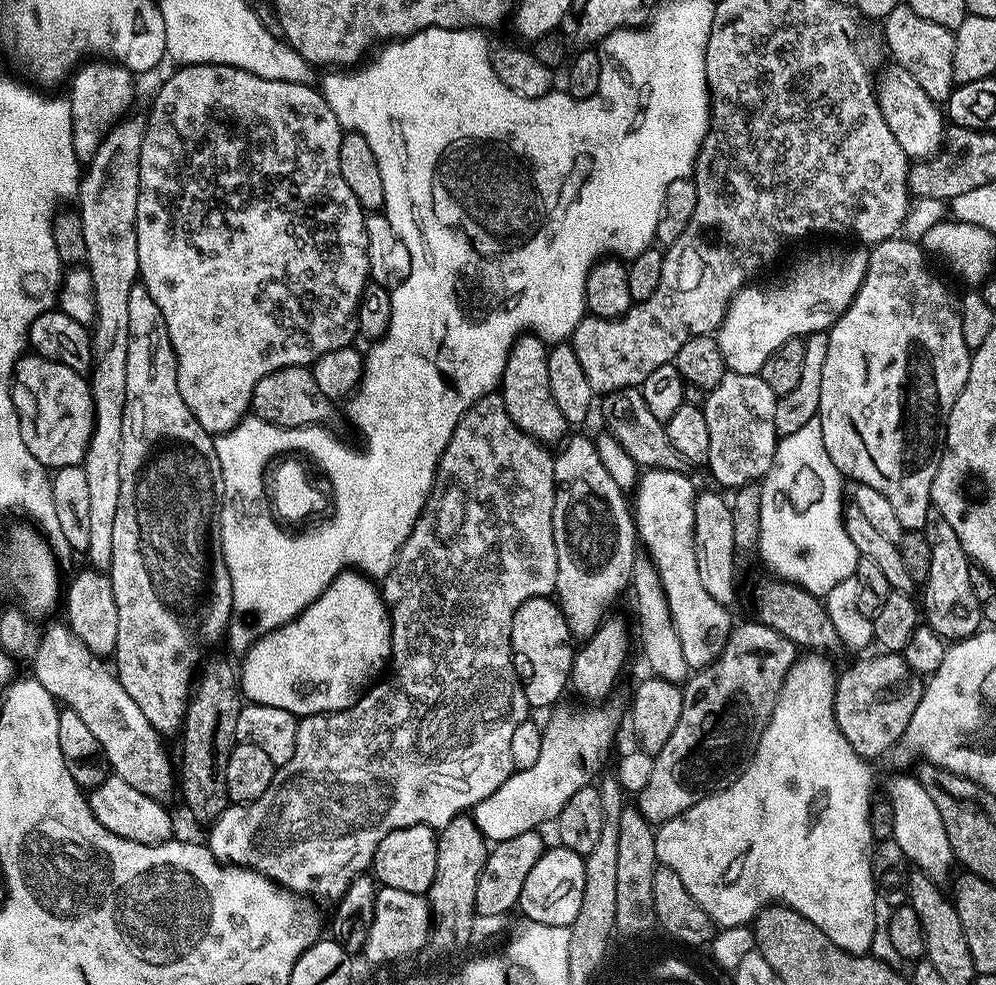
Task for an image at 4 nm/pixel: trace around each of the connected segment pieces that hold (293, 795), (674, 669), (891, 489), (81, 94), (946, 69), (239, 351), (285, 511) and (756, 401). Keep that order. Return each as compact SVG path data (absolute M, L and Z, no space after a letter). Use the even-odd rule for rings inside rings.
M503 395L483 396L465 410L464 417L449 435L446 450L440 455L440 465L436 468L436 479L431 481L432 492L428 494L428 501L414 522L406 542L396 553L392 569L382 580L382 595L392 618L390 668L396 671L396 680L381 679L379 683L373 683L346 710L326 712L323 716L305 716L299 721L294 758L277 767L270 786L266 786L266 794L262 794L262 798L252 804L232 804L207 829L206 845L217 860L232 866L252 868L270 877L281 888L304 898L338 898L354 877L371 869L378 842L382 842L386 834L419 824L428 824L437 830L445 828L455 816L475 809L478 802L490 798L490 794L494 794L494 790L498 790L498 786L502 786L502 782L512 776L514 769L510 758L510 738L514 738L514 730L518 730L518 726L522 726L522 722L530 716L524 686L512 661L512 616L518 606L522 606L522 602L535 596L551 597L556 591L558 554L554 546L552 519L557 480L554 478L553 459L553 453L545 445L526 434L512 421L504 405Z
M637 555L632 567L631 595L636 595L636 624L640 627L640 648L644 651L644 660L652 667L653 677L668 680L671 684L683 685L690 675L686 657L682 654L682 642L678 642L678 630L674 630L674 618L670 614L670 606L666 602L664 587L660 581L658 570L652 565L647 555Z
M903 238L883 240L881 244L875 245L868 252L868 269L858 294L852 299L851 306L827 331L826 366L822 366L822 394L818 413L822 426L822 442L826 442L826 454L830 454L834 466L838 466L840 473L849 481L874 486L878 494L884 495L890 502L890 506L894 506L894 511L898 514L898 522L902 522L905 530L923 529L930 519L932 483L934 474L938 474L940 459L944 453L944 435L948 425L948 415L962 386L966 386L966 378L970 374L972 361L970 350L966 346L966 338L962 338L962 322L957 305L954 300L952 304L952 296L948 293L947 286L928 269L927 259L929 260L929 257L919 243Z
M94 58L85 61L77 67L68 86L71 102L71 137L73 139L75 156L81 163L92 161L95 152L101 146L104 135L128 111L132 99L136 96L135 76L131 69L107 58ZM91 60L94 60L90 62Z
M904 2L897 3L896 8L890 10L890 14L885 16L882 21L882 27L884 27L884 40L888 43L893 58L896 59L893 61L899 67L905 68L915 78L918 86L922 86L922 90L926 90L926 94L931 100L937 102L947 101L948 95L954 87L954 46L956 45L954 32L947 29L946 26L920 18Z
M183 65L179 67L156 92L156 97L152 100L152 109L146 115L146 123L144 126L144 137L142 138L142 154L138 158L138 214L136 215L136 237L138 238L138 266L140 274L139 283L146 286L146 290L150 290L150 298L154 298L154 302L158 305L158 310L162 310L162 318L166 318L166 330L170 334L170 342L174 346L174 354L176 355L176 369L178 370L178 390L182 394L182 402L186 402L186 406L190 406L190 414L194 414L194 418L198 418L198 426L202 426L202 430L219 434L229 432L235 424L239 424L241 420L249 415L252 407L252 395L254 394L254 386L258 386L258 382L262 378L266 378L266 374L270 374L274 370L282 370L283 368L295 368L301 362L312 362L319 353L338 350L340 347L351 345L357 339L358 329L356 326L356 311L360 305L360 294L365 284L370 280L370 269L367 250L367 232L364 229L364 220L366 217L365 209L360 207L358 198L354 198L350 186L346 186L346 178L342 178L342 170L338 166L338 146L340 145L340 137L342 129L336 120L334 110L330 110L330 106L324 100L323 95L319 91L315 92L315 87L307 84L295 84L294 82L268 81L266 78L260 78L254 73L248 73L244 69L238 69L230 65ZM246 160L256 160L256 190L246 195L251 200L251 207L241 202L240 187L246 182L246 172L250 172L250 168L246 170Z
M284 448L273 453L273 457L264 461L264 468L260 477L263 514L278 512L275 524L288 526L288 535L293 542L302 544L304 540L314 534L329 533L330 528L341 523L339 513L339 501L335 496L335 481L331 477L330 470L308 448Z
M725 371L722 382L718 382L718 386L707 393L702 405L706 426L710 429L710 450L706 468L707 471L712 471L712 476L721 484L721 489L744 488L752 483L755 485L763 481L775 464L778 437L774 430L774 410L777 399L774 390L770 390L770 386L766 386L766 382L758 374L751 376L729 371Z

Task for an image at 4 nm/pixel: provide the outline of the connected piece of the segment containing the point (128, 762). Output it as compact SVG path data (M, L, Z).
M60 623L48 627L43 632L32 656L31 673L58 702L78 712L82 722L93 732L94 738L101 742L113 775L122 778L130 786L134 786L135 790L140 790L142 794L154 800L167 801L166 798L171 794L172 787L175 784L177 787L178 776L177 773L176 776L172 773L172 760L168 757L159 734L156 733L157 725L148 720L146 714L142 714L138 702L134 702L134 698L126 694L126 688L122 686L115 673L103 664L105 663L95 656L83 641L71 633L67 625Z

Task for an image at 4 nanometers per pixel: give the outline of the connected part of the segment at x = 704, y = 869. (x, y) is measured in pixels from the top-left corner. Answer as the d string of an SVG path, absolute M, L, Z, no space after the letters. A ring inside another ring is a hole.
M815 650L809 651L807 654L801 655L790 666L790 670L784 679L784 685L780 691L780 698L776 701L770 722L766 726L766 730L762 734L762 738L758 742L756 752L748 761L748 767L741 772L739 778L732 784L727 784L723 790L716 792L712 796L702 798L702 802L698 802L694 806L690 806L690 810L686 810L681 816L675 816L666 821L665 824L656 828L656 859L661 865L670 870L674 870L674 874L678 874L678 878L682 878L682 886L686 886L686 890L690 890L690 898L694 898L694 902L698 902L698 906L702 906L702 910L706 910L706 914L712 919L713 925L720 928L733 928L739 924L751 925L755 921L756 916L763 908L769 904L787 904L789 908L793 908L798 914L802 914L810 922L814 922L814 926L818 926L818 930L822 930L826 934L826 938L830 938L830 942L834 942L834 946L838 946L847 952L855 952L864 954L869 951L868 948L872 944L872 939L876 936L876 904L878 905L878 897L876 887L874 886L874 878L872 877L872 849L874 847L874 835L872 836L872 772L869 761L863 756L859 756L850 746L850 742L846 742L846 738L838 730L838 722L834 718L834 694L836 693L837 669L832 669L832 664L828 661L827 655L821 654Z

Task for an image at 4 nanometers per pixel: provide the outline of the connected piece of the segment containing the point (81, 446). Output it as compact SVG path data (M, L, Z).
M36 353L25 354L13 372L12 401L22 439L38 462L49 470L83 463L93 434L94 406L89 381L81 373Z

